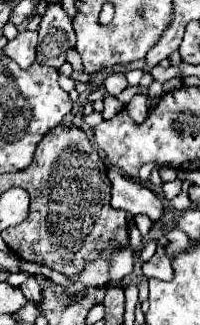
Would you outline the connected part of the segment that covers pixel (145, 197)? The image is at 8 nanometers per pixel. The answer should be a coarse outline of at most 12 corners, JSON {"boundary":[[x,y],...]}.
{"boundary":[[108,165],[114,209],[162,217],[162,201]]}

